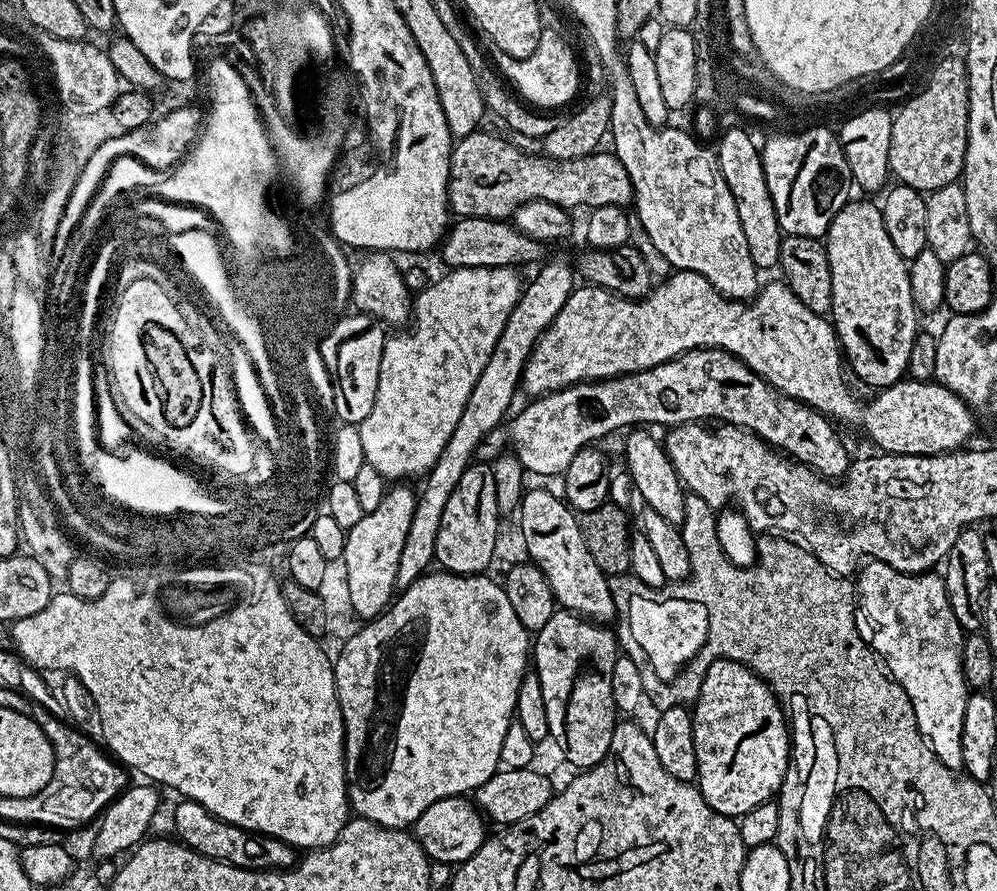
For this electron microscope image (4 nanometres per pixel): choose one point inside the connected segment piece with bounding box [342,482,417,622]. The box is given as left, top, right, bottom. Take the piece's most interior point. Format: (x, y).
(372, 548)

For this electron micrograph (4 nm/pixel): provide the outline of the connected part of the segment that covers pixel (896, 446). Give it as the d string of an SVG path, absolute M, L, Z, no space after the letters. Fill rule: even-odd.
M673 271L659 282L661 284L657 288L655 285L647 296L639 298L616 296L613 292L595 286L573 287L570 298L566 298L562 310L537 340L524 363L523 391L528 391L528 396L535 398L584 381L602 381L608 377L644 371L696 348L720 348L740 359L780 394L804 403L806 407L813 408L833 421L841 420L844 424L861 428L884 454L936 456L940 452L954 452L967 445L964 443L971 438L976 428L977 417L973 409L964 403L964 399L932 380L900 379L889 388L879 389L873 400L863 404L844 381L846 364L831 319L814 314L802 306L802 302L798 302L796 295L783 282L765 283L756 298L747 302L728 300L702 274L696 272Z

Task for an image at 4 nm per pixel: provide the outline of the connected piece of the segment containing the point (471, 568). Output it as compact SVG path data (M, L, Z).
M473 463L462 474L454 494L442 510L442 522L438 526L435 563L443 571L455 572L461 576L480 574L496 552L496 535L500 532L502 513L498 510L496 483L492 468L487 463Z

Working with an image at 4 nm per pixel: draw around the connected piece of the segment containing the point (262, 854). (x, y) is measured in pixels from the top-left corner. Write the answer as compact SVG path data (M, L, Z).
M181 799L179 803L172 812L172 824L176 827L175 839L185 848L195 850L199 856L259 872L283 870L297 863L298 856L291 844L273 836L263 836L260 832L251 832L242 826L234 826L193 800Z

